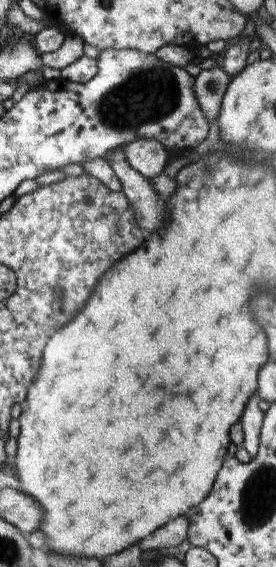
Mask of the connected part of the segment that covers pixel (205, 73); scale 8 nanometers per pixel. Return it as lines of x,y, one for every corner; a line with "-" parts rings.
220,64
201,70
195,77
195,97
210,126
219,116
221,101
231,79
231,75
228,75

